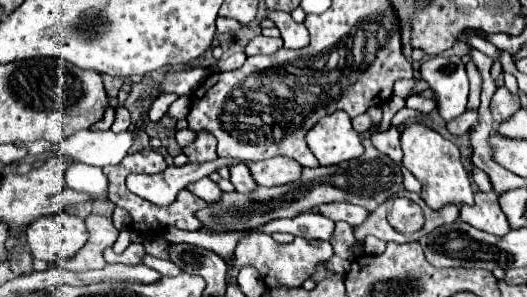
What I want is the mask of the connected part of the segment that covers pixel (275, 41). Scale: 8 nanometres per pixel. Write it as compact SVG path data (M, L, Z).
M263 34L255 36L247 46L245 46L245 54L247 56L257 56L257 54L275 54L281 48L281 38L267 38Z

